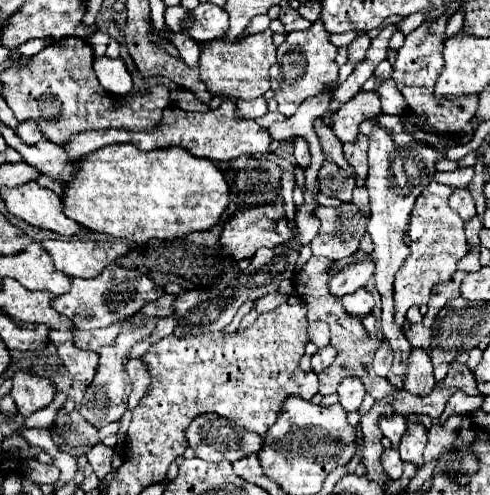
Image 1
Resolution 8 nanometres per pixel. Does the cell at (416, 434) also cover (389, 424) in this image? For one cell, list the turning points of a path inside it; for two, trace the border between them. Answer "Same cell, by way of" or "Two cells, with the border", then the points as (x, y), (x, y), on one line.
Two cells, with the border (398, 449), (399, 442), (401, 441), (403, 434), (407, 431), (408, 422)

